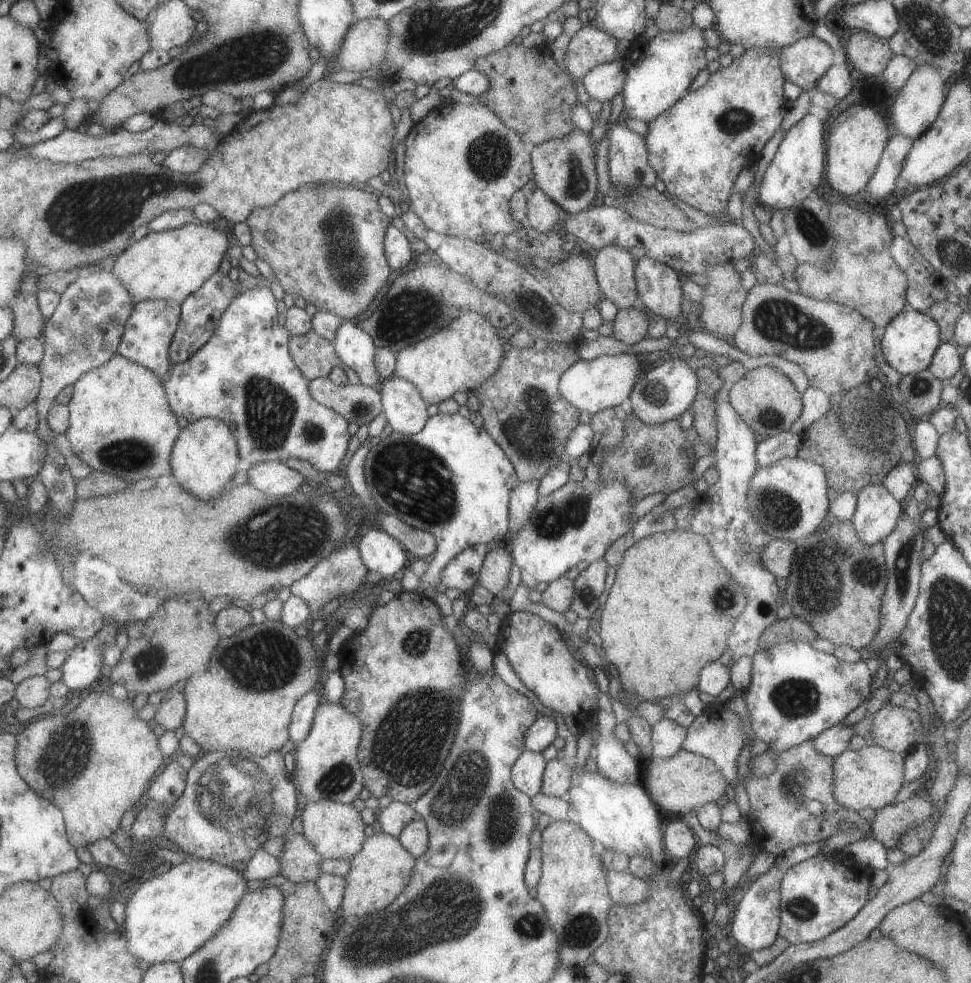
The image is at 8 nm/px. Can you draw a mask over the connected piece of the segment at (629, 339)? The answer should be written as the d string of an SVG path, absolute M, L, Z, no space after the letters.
M636 306L618 310L611 322L609 336L625 344L639 342L648 329L648 314Z

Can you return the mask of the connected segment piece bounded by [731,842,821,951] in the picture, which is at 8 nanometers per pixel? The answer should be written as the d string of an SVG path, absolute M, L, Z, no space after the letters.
M820 842L799 845L775 856L774 864L765 873L754 878L749 886L747 886L737 898L732 900L732 935L737 943L745 946L747 950L754 951L767 948L777 938L778 926L780 925L779 887L781 877L791 865L804 861L807 857L821 852L819 846Z

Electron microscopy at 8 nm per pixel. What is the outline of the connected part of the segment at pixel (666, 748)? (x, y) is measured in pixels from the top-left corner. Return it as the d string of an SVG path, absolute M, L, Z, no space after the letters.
M666 718L659 719L651 728L651 754L666 759L682 748L686 728Z

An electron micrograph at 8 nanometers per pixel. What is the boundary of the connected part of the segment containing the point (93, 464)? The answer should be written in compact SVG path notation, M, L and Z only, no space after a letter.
M115 353L105 364L84 372L73 382L72 395L69 402L66 404L68 408L68 427L65 432L66 439L70 444L70 448L73 453L76 454L87 466L91 469L113 476L118 476L123 480L126 480L129 484L137 482L142 478L157 479L160 476L170 475L170 462L169 457L175 444L177 435L180 428L177 426L176 416L171 412L168 405L166 394L163 386L158 381L156 374L153 374L149 369L137 364L136 362L128 361L124 356L119 353Z

